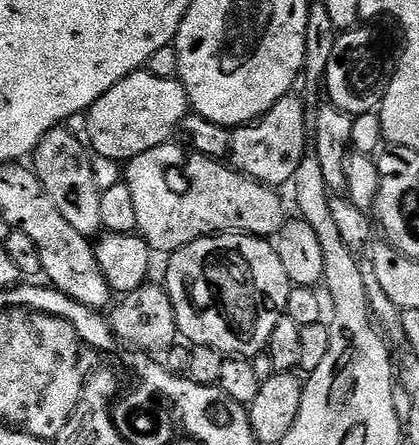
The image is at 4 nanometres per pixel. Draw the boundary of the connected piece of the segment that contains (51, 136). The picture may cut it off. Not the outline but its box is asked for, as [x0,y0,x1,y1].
[31,126,103,237]

